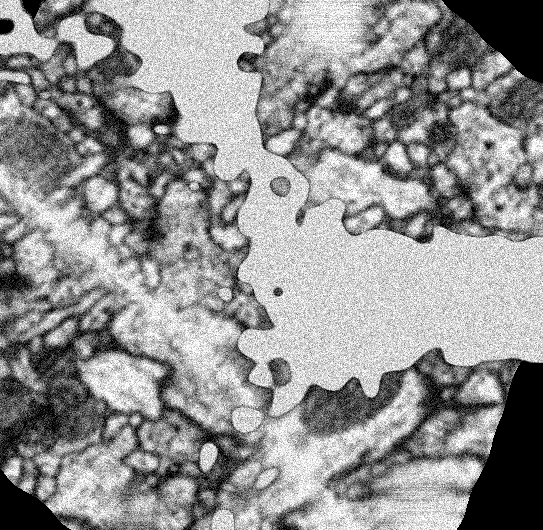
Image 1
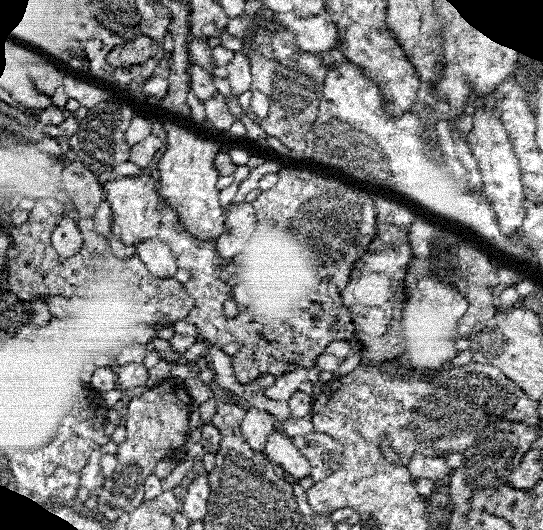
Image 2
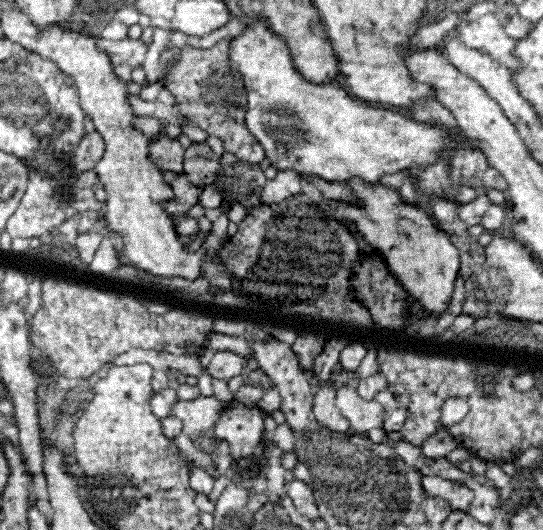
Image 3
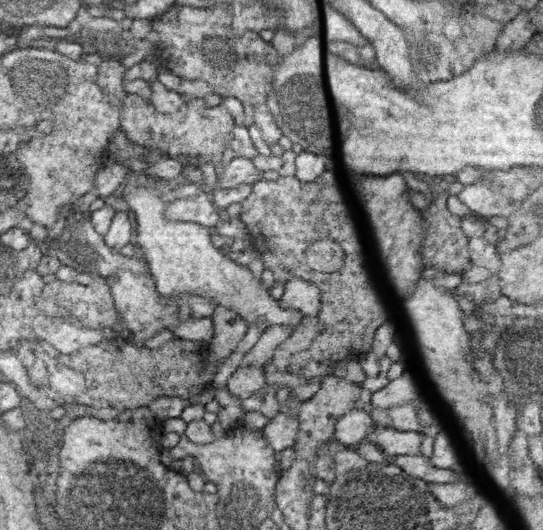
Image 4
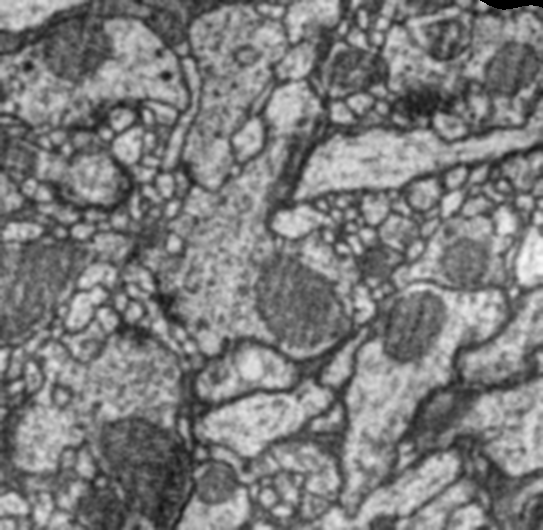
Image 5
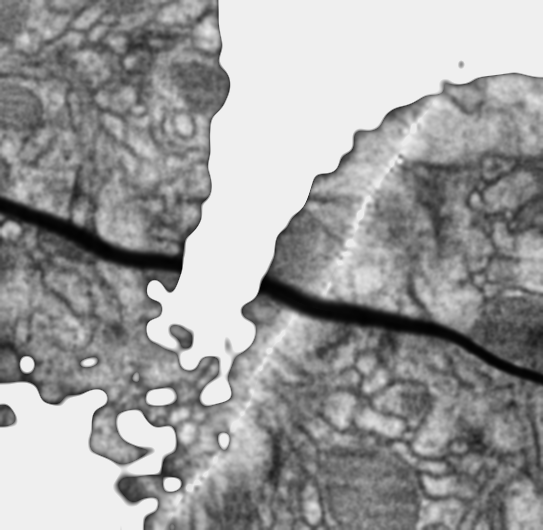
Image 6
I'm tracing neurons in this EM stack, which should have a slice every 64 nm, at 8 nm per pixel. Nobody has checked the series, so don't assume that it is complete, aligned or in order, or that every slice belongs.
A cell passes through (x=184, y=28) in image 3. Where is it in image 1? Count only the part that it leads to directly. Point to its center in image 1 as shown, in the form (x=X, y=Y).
(x=482, y=388)

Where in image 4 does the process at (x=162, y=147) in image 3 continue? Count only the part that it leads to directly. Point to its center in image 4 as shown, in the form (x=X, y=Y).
(x=166, y=102)

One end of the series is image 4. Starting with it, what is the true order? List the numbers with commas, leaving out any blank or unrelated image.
4, 1, 6, 2, 5, 3

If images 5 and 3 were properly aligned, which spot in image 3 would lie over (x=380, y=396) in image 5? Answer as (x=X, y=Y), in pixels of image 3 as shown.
(x=368, y=148)

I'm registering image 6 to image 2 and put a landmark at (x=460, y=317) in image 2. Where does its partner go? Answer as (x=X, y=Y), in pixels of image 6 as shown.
(x=463, y=261)

